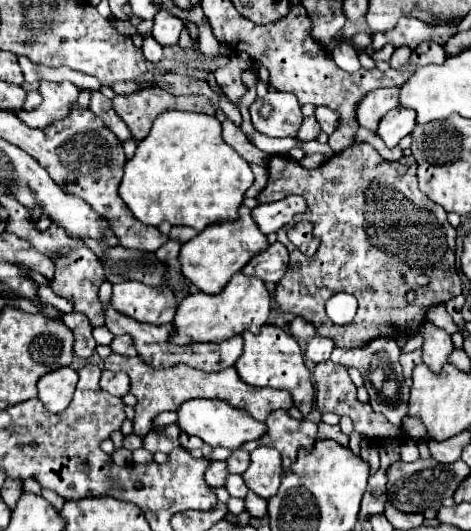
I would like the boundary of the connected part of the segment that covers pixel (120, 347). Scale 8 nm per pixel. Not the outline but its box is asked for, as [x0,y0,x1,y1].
[110,336,136,356]

